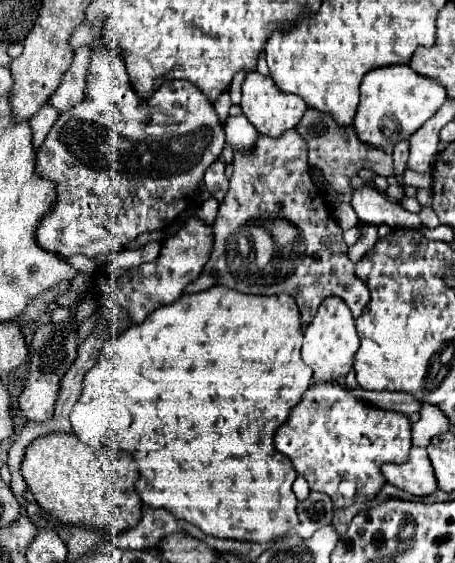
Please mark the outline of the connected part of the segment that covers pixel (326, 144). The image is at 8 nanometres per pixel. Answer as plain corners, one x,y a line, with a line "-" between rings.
310,108
306,110
306,114
302,116
302,120
296,126
296,132
308,142
310,146
310,164
318,170
322,170
324,178
328,180
328,184
338,192
338,204
334,210
334,220
342,230
354,228
358,226
358,216
350,206
350,198
352,198
352,188
350,188
350,180
358,174
360,168
368,168
372,172
376,172
378,176
392,176
394,174
394,166
392,166
392,156
382,152
380,148
366,148
366,144
358,144
358,138
354,136
354,128
338,128
338,124
334,124
334,120
330,120
330,116
322,114
322,112
312,112

